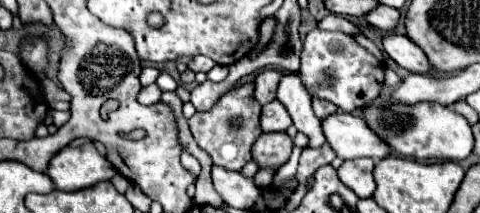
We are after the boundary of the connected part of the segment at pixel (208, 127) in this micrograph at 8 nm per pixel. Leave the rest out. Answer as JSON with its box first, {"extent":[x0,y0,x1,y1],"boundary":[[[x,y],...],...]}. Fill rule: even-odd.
{"extent":[188,83,262,171],"boundary":[[[252,83],[242,85],[238,89],[230,89],[220,97],[220,101],[216,101],[216,105],[210,111],[194,113],[194,117],[188,119],[190,131],[196,143],[200,145],[200,149],[204,149],[216,165],[222,165],[224,169],[230,169],[230,171],[240,171],[248,161],[252,161],[250,149],[254,141],[262,135],[262,129],[260,129],[262,107],[252,97],[252,93],[254,93]]]}

